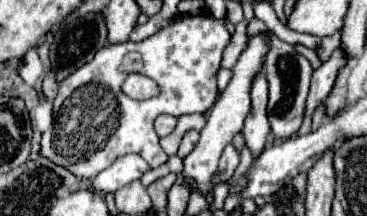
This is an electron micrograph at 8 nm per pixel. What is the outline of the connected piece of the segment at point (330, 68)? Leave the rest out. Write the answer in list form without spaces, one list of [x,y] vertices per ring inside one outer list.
[[[336,48],[332,52],[332,56],[318,70],[314,70],[310,94],[306,100],[306,116],[304,116],[304,122],[298,130],[298,136],[310,132],[310,116],[316,110],[316,106],[320,102],[324,102],[324,98],[330,94],[332,86],[336,84],[336,74],[344,68],[344,58],[348,58],[348,54],[344,54],[344,50],[340,50],[340,48]]]

